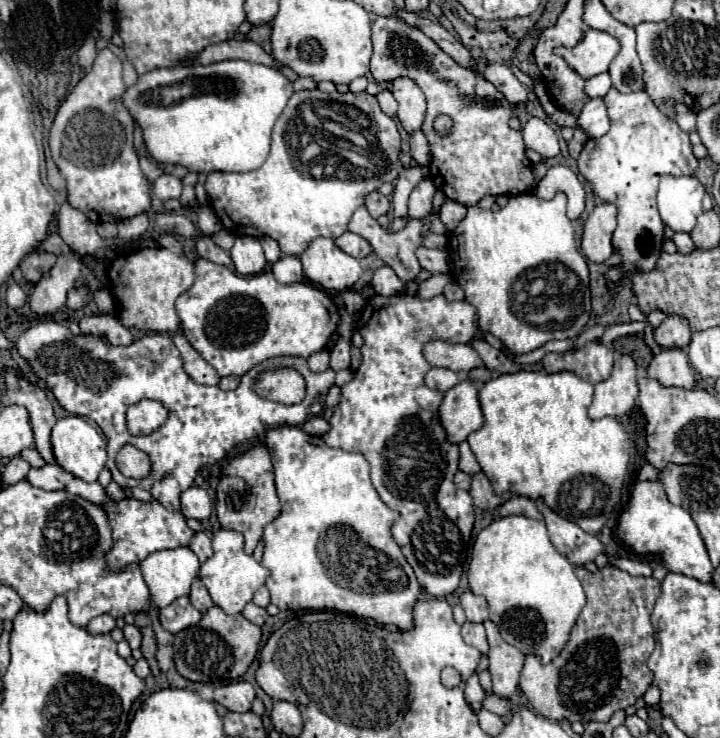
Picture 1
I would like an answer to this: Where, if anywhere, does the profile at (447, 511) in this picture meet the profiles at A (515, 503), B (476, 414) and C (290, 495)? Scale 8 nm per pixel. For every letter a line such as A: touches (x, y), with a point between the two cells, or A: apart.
A: apart
B: touches (443, 425)
C: touches (383, 503)

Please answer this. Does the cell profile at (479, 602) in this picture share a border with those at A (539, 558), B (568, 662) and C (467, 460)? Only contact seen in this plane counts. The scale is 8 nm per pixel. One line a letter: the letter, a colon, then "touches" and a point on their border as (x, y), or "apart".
A: touches (485, 599)
B: apart
C: apart

